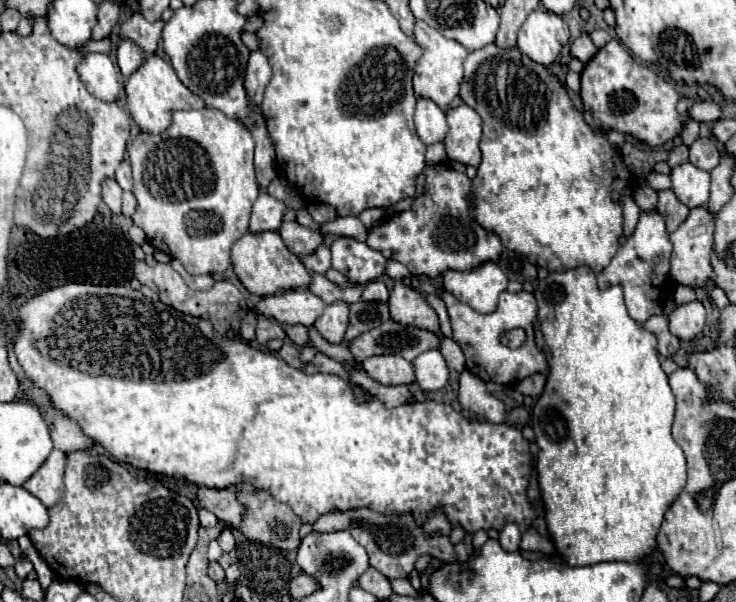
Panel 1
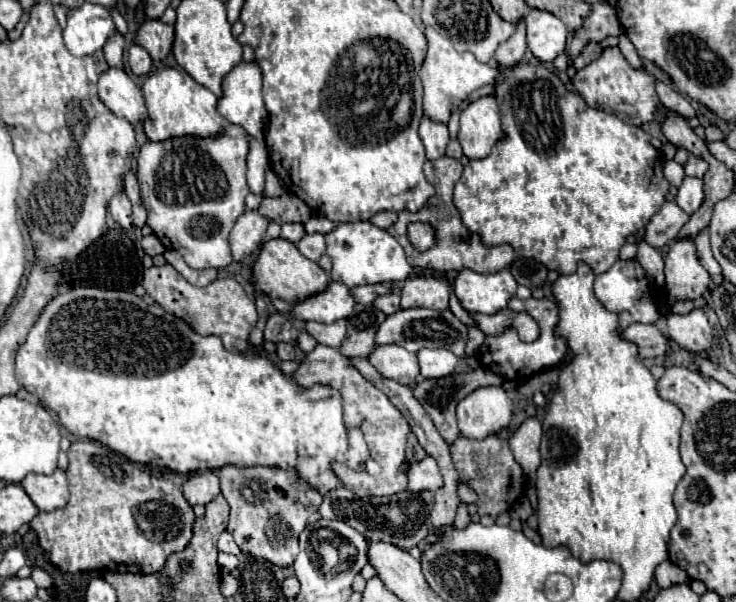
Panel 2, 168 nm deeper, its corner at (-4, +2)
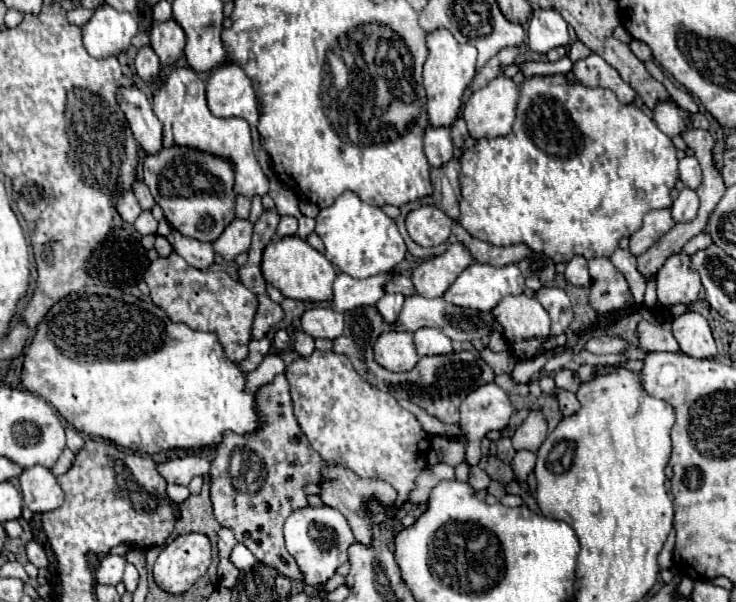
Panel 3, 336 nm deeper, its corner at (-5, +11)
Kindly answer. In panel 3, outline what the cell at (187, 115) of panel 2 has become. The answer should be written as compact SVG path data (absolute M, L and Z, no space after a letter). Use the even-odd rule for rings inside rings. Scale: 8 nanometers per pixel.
M176 69L174 73L166 75L164 81L154 91L154 113L164 125L164 147L170 145L186 145L204 149L208 153L216 153L220 157L228 157L234 163L236 171L236 193L254 197L268 193L268 177L260 169L254 151L252 151L252 137L250 125L240 117L216 117L208 109L206 103L206 83L190 69Z

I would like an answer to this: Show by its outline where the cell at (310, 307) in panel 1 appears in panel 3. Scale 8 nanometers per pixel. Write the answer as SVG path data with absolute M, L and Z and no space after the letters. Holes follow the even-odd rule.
M344 273L334 279L334 297L330 301L330 309L344 313L348 309L360 305L374 305L384 295L384 283L390 281L394 273L382 273L366 279L352 279Z

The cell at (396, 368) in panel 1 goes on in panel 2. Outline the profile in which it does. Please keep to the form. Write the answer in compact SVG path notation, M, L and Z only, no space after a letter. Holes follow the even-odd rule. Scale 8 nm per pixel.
M383 344L377 346L369 358L367 358L381 376L391 378L399 384L413 384L415 378L419 376L419 364L417 364L417 354L403 350L403 346L395 344Z

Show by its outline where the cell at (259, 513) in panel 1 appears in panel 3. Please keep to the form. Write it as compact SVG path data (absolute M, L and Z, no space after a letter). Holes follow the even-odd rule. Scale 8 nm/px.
M284 375L262 385L256 393L256 401L260 401L260 421L264 421L264 429L252 437L228 433L224 445L216 447L216 459L210 469L214 517L222 527L228 527L236 535L238 543L246 545L256 559L278 569L280 575L302 579L294 557L284 547L282 529L284 521L294 511L308 507L308 493L304 487L322 481L326 463L312 449L294 417ZM234 457L238 457L238 461Z

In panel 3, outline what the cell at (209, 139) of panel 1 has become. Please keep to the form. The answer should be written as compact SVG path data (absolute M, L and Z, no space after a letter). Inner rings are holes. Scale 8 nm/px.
M164 147L156 155L144 159L144 183L152 191L156 205L162 207L166 221L180 235L214 243L226 225L236 217L234 203L234 165L226 157L218 157L192 147Z

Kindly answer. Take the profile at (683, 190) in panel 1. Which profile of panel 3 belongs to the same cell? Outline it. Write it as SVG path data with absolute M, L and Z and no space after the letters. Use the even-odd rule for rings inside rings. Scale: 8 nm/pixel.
M682 189L678 199L672 203L672 217L676 223L680 221L692 221L698 211L698 195L692 189Z

